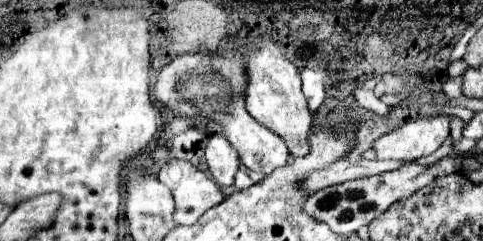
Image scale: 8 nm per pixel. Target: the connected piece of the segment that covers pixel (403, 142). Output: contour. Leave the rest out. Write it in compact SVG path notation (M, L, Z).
M450 115L410 119L374 143L378 159L420 159L450 137Z

